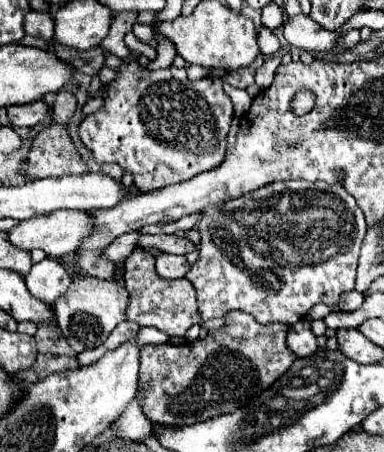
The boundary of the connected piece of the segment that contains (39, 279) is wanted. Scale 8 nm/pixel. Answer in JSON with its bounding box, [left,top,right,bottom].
[25,258,71,304]

